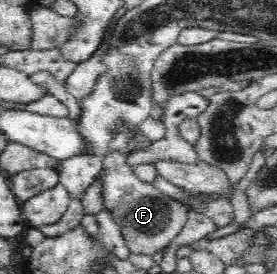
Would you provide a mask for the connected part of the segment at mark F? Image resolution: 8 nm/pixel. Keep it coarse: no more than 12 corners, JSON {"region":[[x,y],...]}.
{"region":[[126,155],[103,164],[105,210],[131,253],[153,256],[187,206],[140,180]]}

